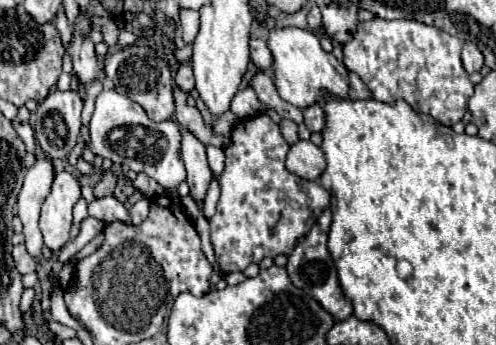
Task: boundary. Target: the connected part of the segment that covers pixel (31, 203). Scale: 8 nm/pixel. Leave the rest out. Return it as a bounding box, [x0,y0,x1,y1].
[17,158,53,258]

